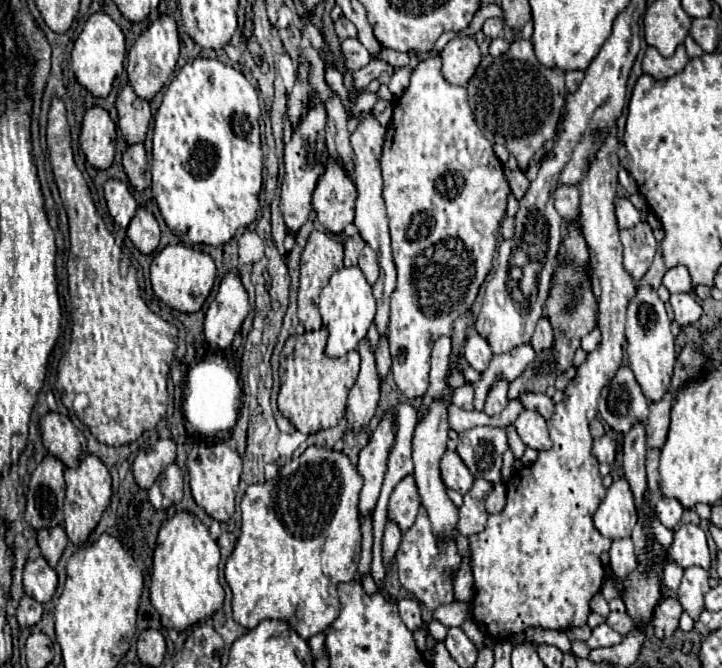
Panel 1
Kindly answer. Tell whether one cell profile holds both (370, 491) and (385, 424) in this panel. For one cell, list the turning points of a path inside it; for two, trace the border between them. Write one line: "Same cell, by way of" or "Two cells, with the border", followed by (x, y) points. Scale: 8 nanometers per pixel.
Same cell, by way of (376, 482)

